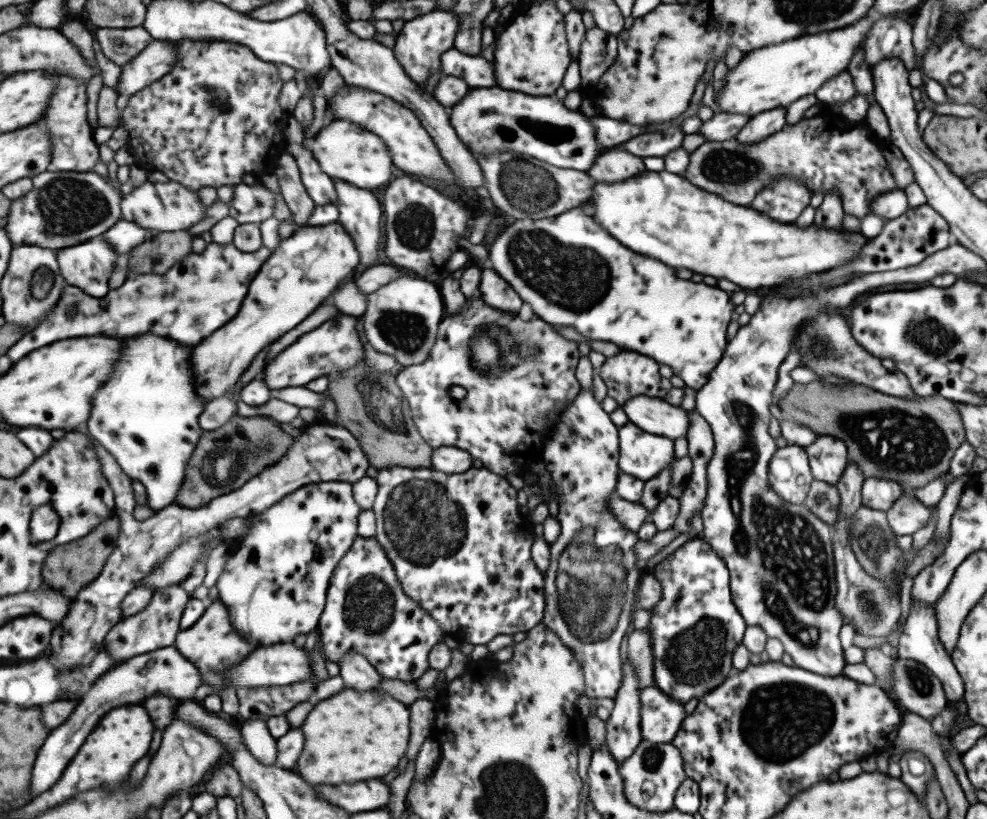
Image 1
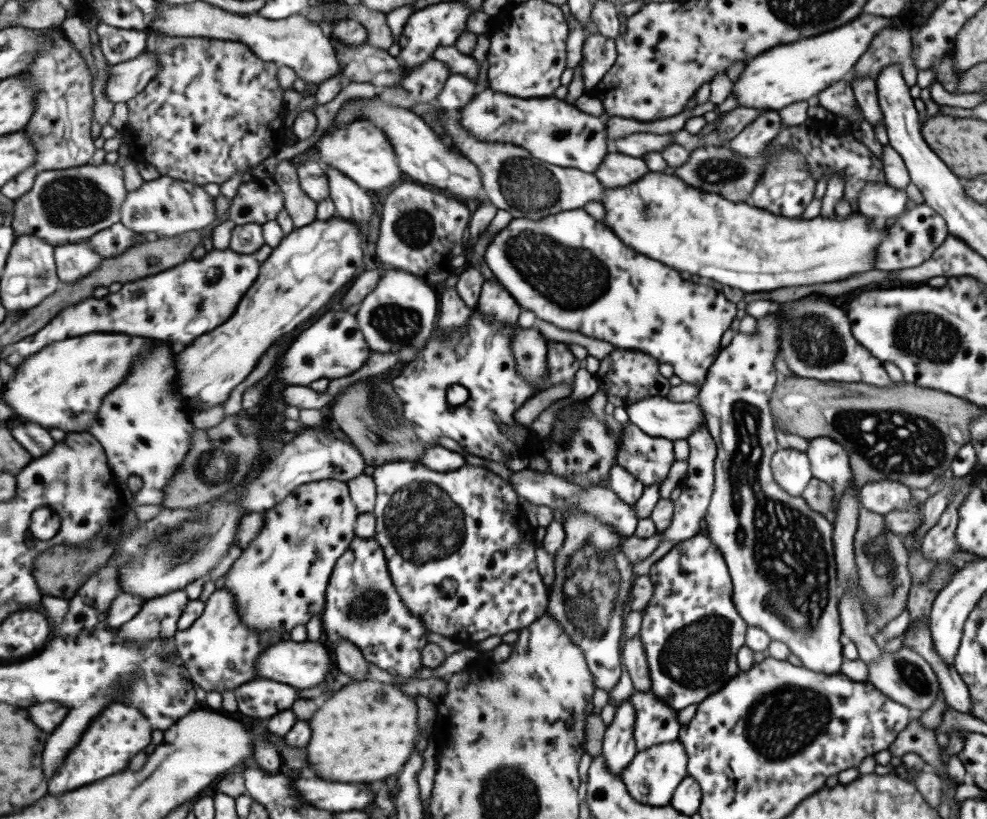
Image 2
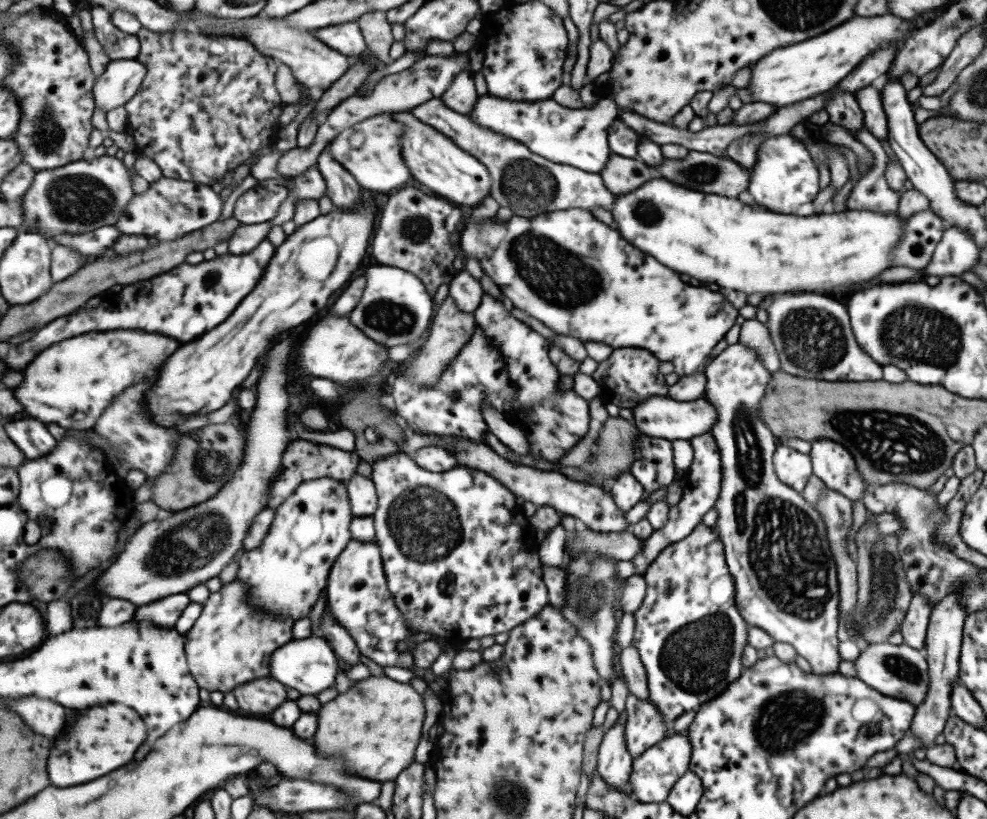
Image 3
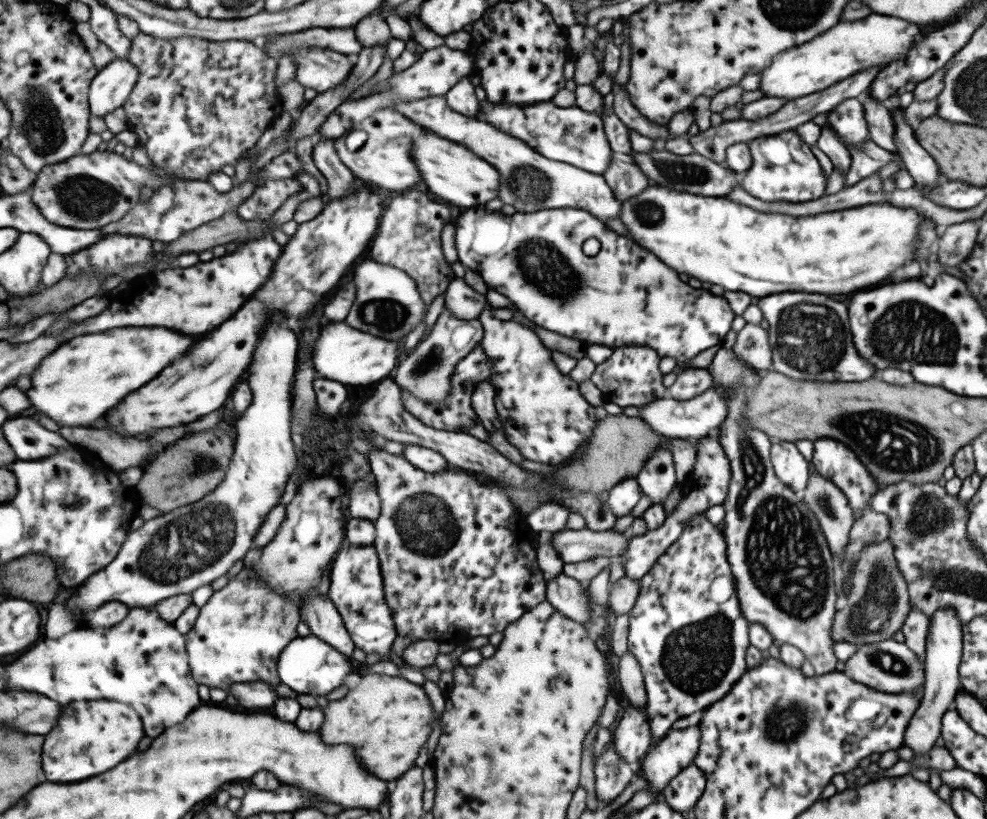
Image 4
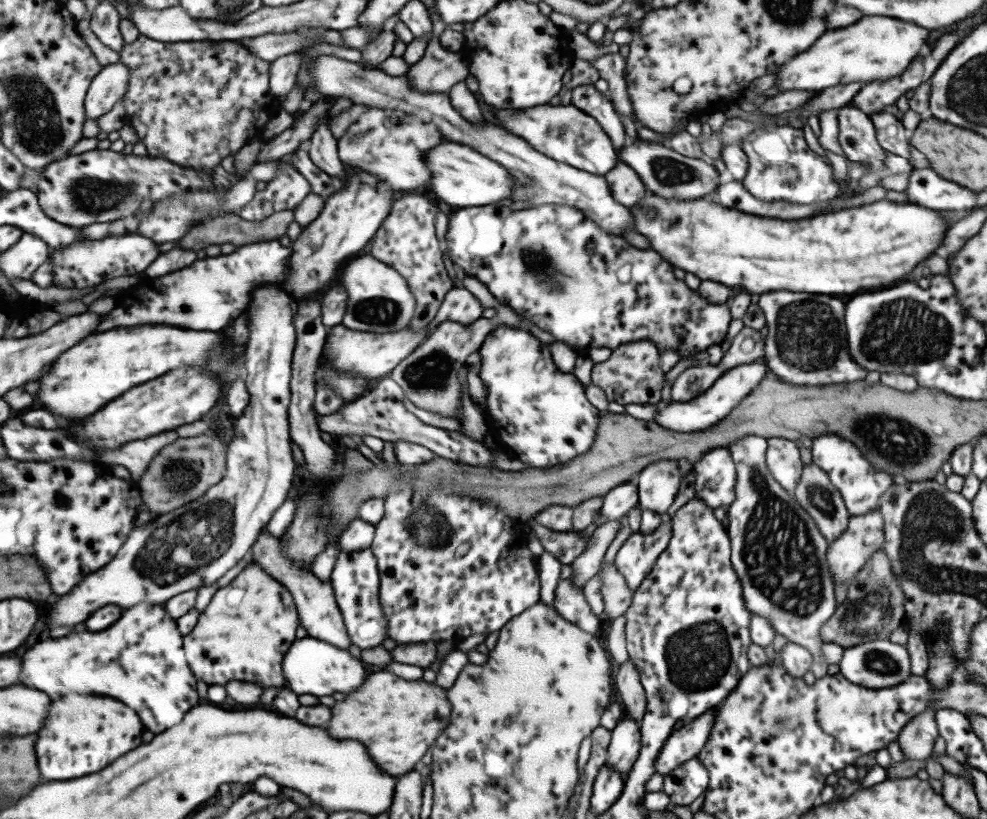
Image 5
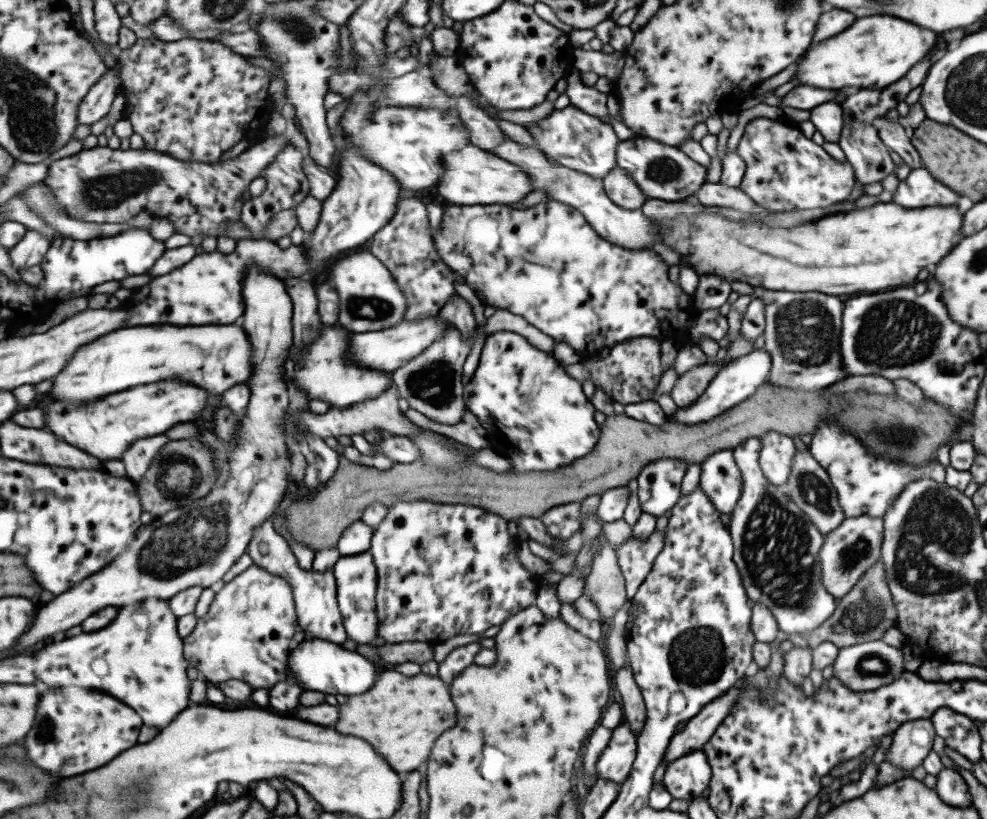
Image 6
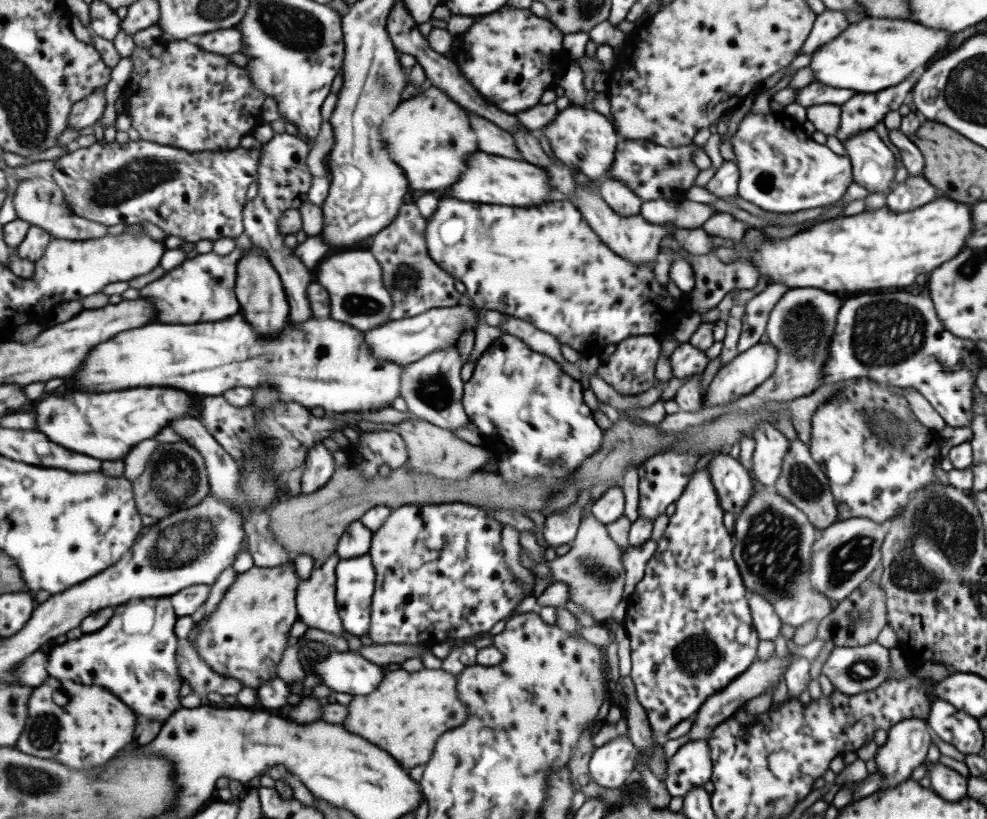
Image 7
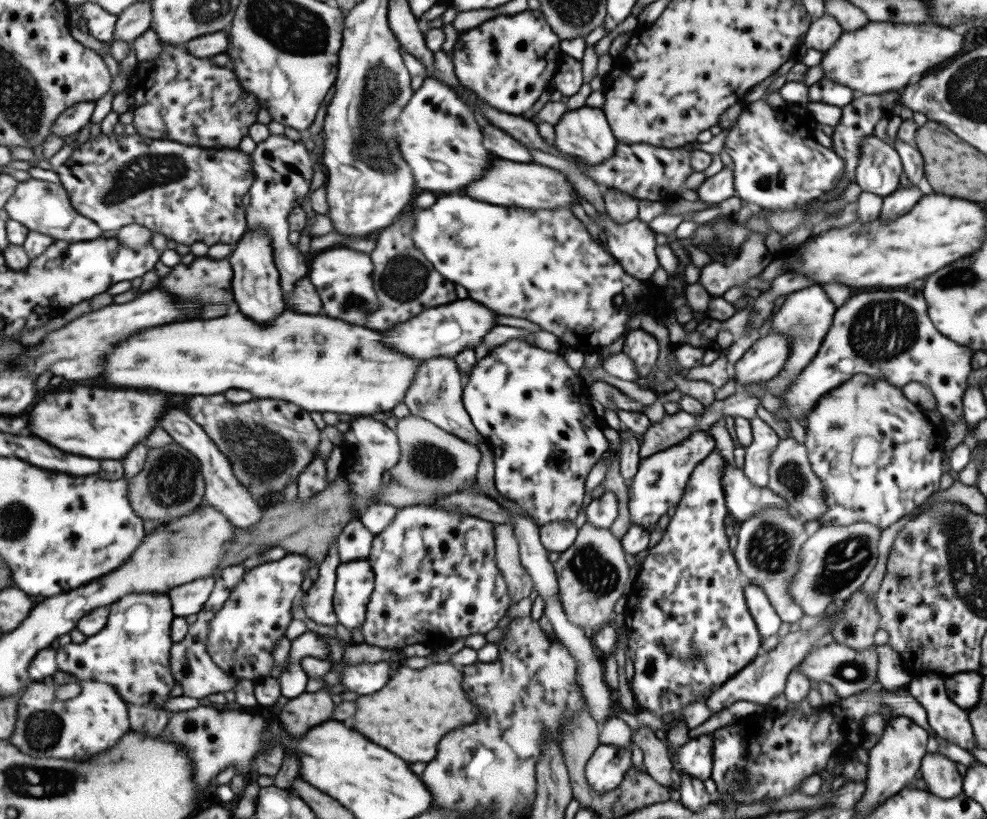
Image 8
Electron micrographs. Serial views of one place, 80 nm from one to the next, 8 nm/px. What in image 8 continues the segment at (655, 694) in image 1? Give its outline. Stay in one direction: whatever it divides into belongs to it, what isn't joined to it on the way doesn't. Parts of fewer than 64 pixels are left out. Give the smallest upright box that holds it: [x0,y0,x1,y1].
[584,744,631,794]

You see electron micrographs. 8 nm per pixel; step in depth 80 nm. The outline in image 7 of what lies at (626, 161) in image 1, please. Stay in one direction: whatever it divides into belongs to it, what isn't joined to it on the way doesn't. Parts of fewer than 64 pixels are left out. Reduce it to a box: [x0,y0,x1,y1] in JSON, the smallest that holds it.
[598,176,642,217]

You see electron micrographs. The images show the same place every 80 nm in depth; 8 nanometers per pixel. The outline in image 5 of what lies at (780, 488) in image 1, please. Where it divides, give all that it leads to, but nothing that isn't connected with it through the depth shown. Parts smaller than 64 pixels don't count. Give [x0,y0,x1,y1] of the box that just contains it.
[764,437,803,494]

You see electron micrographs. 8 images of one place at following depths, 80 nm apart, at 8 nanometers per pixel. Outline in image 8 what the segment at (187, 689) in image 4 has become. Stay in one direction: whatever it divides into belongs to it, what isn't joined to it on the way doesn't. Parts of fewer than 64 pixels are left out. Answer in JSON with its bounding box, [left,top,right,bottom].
[58,593,178,710]

